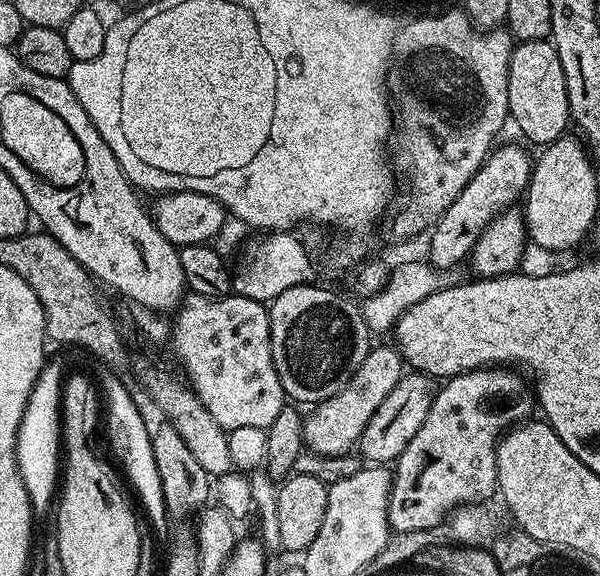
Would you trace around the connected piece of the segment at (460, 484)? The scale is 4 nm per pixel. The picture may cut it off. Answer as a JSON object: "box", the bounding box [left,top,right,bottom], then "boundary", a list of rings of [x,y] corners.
{"box":[388,368,536,533],"boundary":[[[483,368],[480,370],[470,370],[466,374],[457,374],[455,378],[445,379],[443,386],[446,387],[444,387],[443,390],[441,387],[441,389],[435,393],[432,408],[428,408],[428,417],[425,418],[424,424],[420,424],[420,432],[416,432],[416,436],[412,436],[412,440],[408,440],[408,448],[404,448],[404,452],[393,463],[392,477],[394,483],[390,489],[390,503],[388,504],[388,520],[390,521],[390,528],[393,533],[413,532],[416,529],[433,530],[440,527],[442,517],[444,517],[444,522],[444,519],[451,512],[465,507],[467,504],[478,504],[474,502],[484,501],[490,493],[493,495],[498,489],[498,439],[501,438],[507,430],[527,421],[527,419],[533,415],[530,413],[535,413],[536,410],[536,399],[531,387],[528,385],[527,379],[514,368]]]}

